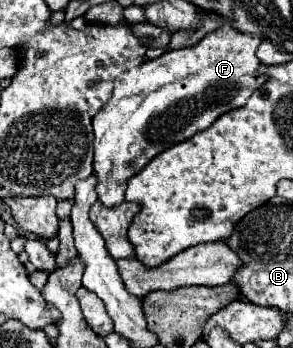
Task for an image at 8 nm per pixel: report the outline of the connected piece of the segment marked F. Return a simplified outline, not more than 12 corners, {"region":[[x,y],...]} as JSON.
{"region":[[220,26],[118,76],[94,116],[102,206],[266,82]]}

